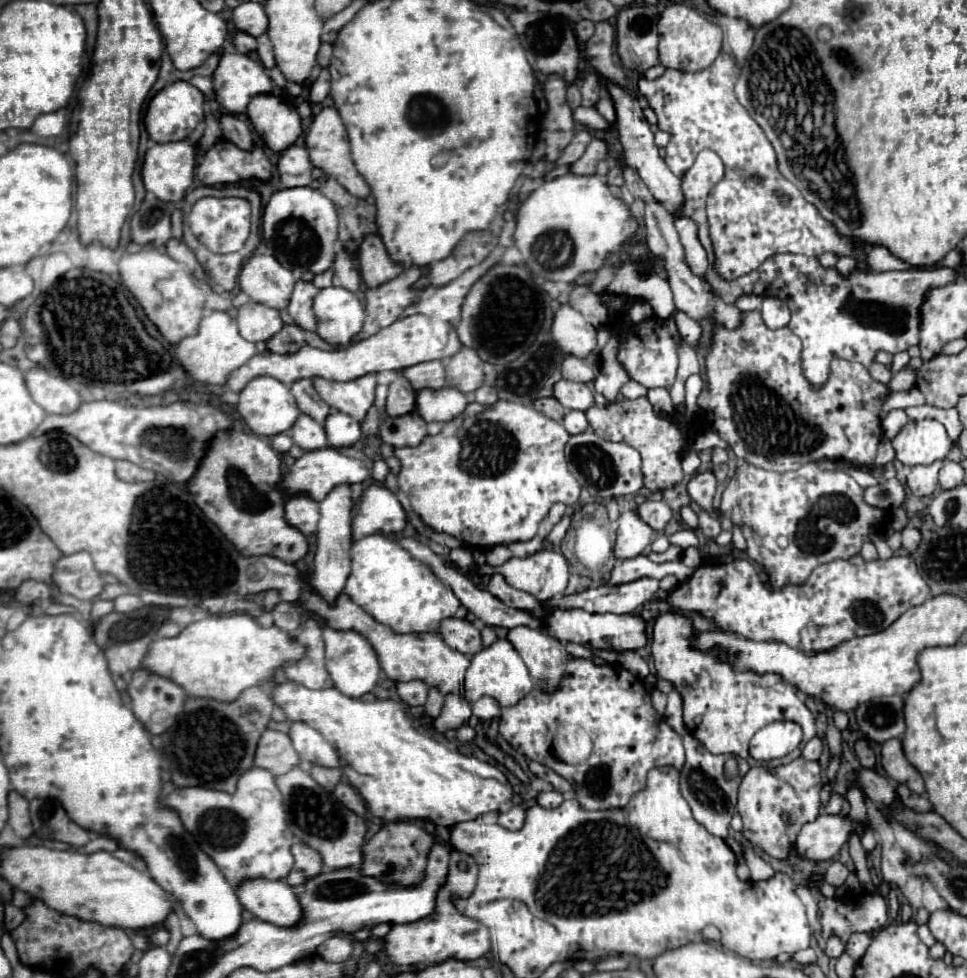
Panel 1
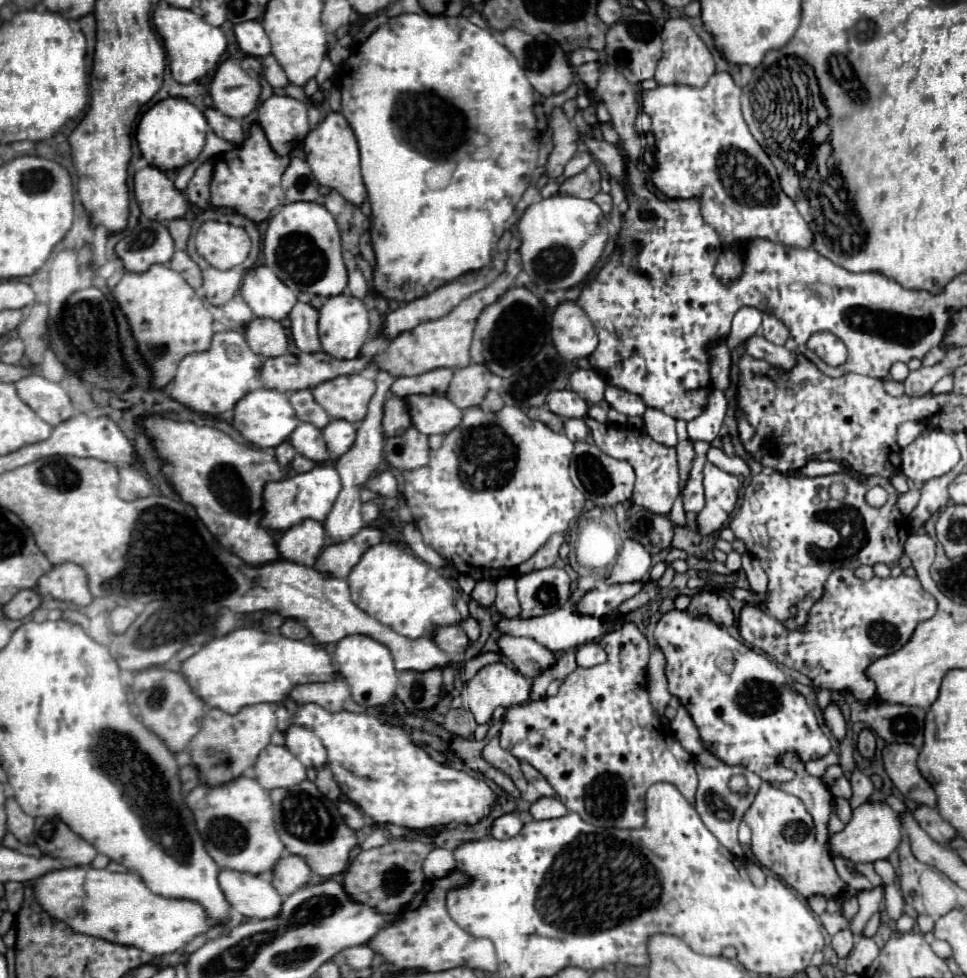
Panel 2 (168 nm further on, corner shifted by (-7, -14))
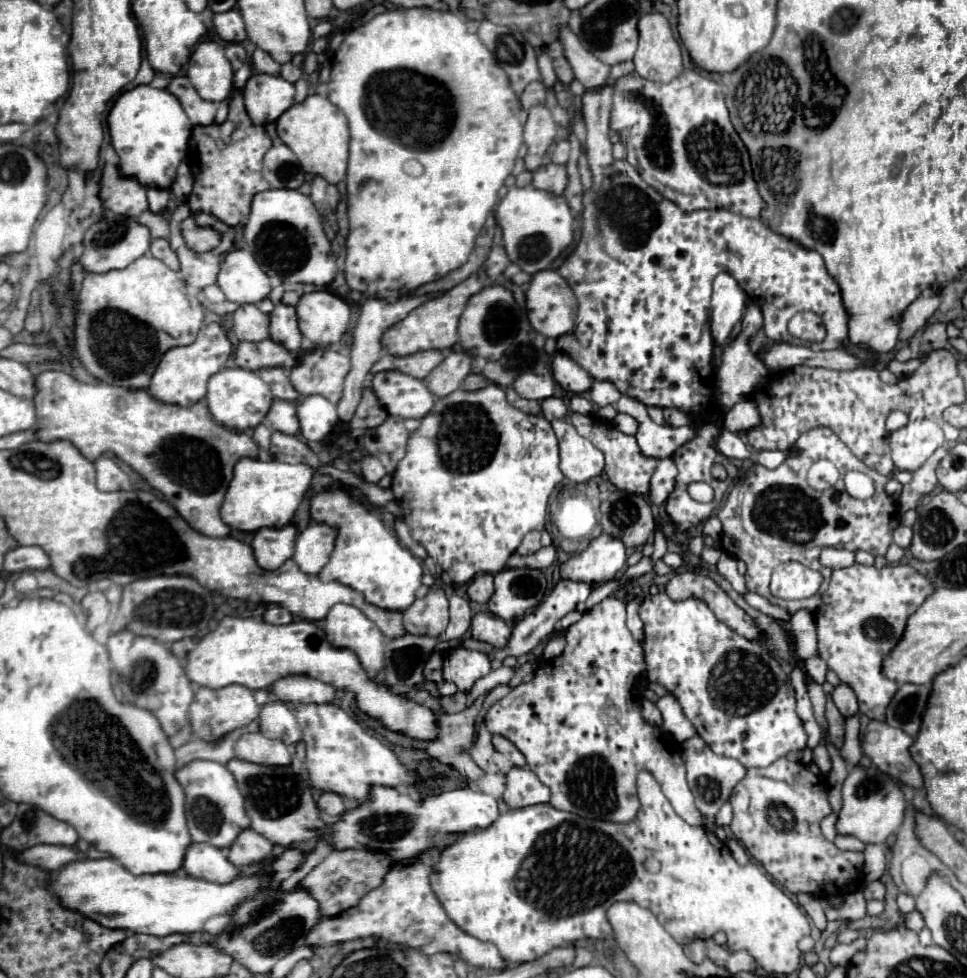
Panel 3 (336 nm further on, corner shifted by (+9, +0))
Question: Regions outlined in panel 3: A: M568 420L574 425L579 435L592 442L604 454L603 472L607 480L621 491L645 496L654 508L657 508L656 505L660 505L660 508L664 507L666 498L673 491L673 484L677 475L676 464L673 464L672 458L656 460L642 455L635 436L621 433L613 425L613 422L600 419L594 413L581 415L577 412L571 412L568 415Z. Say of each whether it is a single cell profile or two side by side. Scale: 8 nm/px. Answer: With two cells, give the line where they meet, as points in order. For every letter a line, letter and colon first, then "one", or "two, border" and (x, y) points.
A: two, border (658, 460), (648, 479), (646, 496)

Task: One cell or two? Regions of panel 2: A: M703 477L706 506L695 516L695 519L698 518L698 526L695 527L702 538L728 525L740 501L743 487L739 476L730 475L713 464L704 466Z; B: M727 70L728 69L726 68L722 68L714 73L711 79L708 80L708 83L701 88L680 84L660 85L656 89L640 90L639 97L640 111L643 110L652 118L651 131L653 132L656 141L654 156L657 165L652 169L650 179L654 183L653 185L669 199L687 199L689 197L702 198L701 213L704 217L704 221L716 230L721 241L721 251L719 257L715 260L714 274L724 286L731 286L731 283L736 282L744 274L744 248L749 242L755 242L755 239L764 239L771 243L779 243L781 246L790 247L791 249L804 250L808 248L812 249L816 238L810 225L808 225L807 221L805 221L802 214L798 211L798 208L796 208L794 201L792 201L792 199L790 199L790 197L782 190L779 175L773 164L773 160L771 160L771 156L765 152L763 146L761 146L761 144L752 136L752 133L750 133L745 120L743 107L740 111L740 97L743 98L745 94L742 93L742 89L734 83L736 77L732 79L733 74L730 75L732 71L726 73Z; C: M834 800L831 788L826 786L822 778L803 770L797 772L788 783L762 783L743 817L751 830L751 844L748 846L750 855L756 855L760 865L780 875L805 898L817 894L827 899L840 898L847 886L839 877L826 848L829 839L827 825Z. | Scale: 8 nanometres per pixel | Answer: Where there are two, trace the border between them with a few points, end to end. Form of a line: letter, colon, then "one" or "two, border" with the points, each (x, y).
A: one
B: one
C: one

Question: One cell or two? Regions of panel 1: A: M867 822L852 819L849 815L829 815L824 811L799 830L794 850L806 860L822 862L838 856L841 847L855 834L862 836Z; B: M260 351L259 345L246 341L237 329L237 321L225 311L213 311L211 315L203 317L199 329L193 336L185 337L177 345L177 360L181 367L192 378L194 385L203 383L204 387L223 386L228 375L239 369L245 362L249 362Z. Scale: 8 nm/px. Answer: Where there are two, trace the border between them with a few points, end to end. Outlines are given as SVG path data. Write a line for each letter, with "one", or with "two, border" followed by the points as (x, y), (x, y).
A: one
B: one

